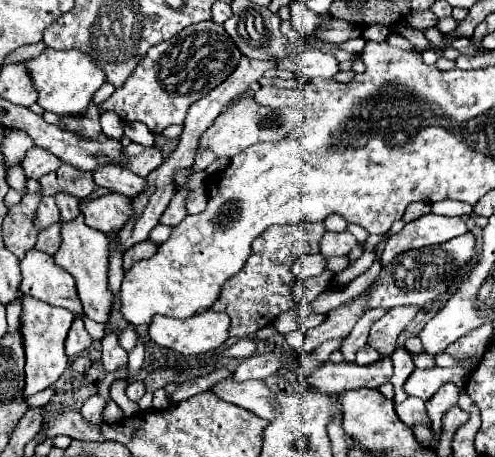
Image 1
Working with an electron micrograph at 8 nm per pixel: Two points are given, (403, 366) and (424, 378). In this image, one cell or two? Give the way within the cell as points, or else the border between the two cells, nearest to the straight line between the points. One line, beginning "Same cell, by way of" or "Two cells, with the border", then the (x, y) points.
Two cells, with the border (409, 396), (408, 393), (406, 393), (406, 390), (404, 389), (404, 385), (406, 384), (408, 377), (410, 377), (410, 375), (417, 368)

